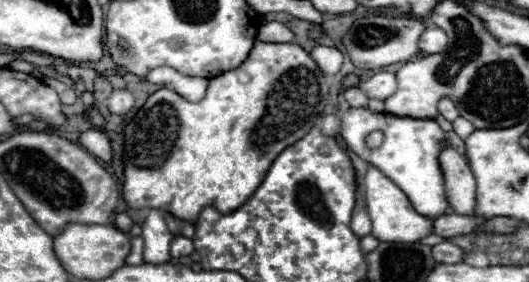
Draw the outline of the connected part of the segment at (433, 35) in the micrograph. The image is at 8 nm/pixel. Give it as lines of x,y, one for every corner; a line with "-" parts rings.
426,28
418,40
418,48
424,54
438,54
448,44
448,36
442,28

